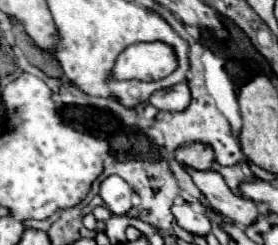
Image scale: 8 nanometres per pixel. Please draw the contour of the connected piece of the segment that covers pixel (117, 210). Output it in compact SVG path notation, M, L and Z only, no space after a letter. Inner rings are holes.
M109 176L101 182L101 192L99 196L103 198L107 210L115 216L127 216L131 210L131 196L133 190L131 186L121 178L121 176Z

